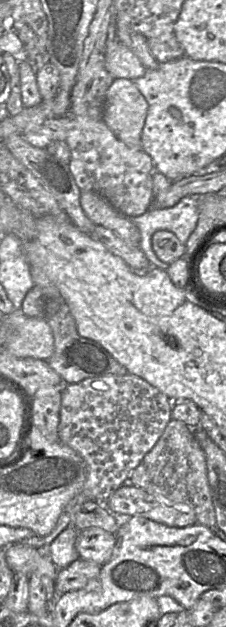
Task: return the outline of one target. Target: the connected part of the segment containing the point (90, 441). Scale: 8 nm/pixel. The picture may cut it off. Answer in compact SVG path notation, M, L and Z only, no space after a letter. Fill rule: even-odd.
M127 373L123 376L101 375L78 383L62 386L58 433L60 441L75 450L84 460L87 469L86 481L81 491L63 509L53 531L44 537L33 536L20 544L36 548L49 557L49 545L66 528L72 526L74 515L88 501L101 501L125 483L130 473L141 463L155 446L166 426L172 420L172 400L142 378Z

